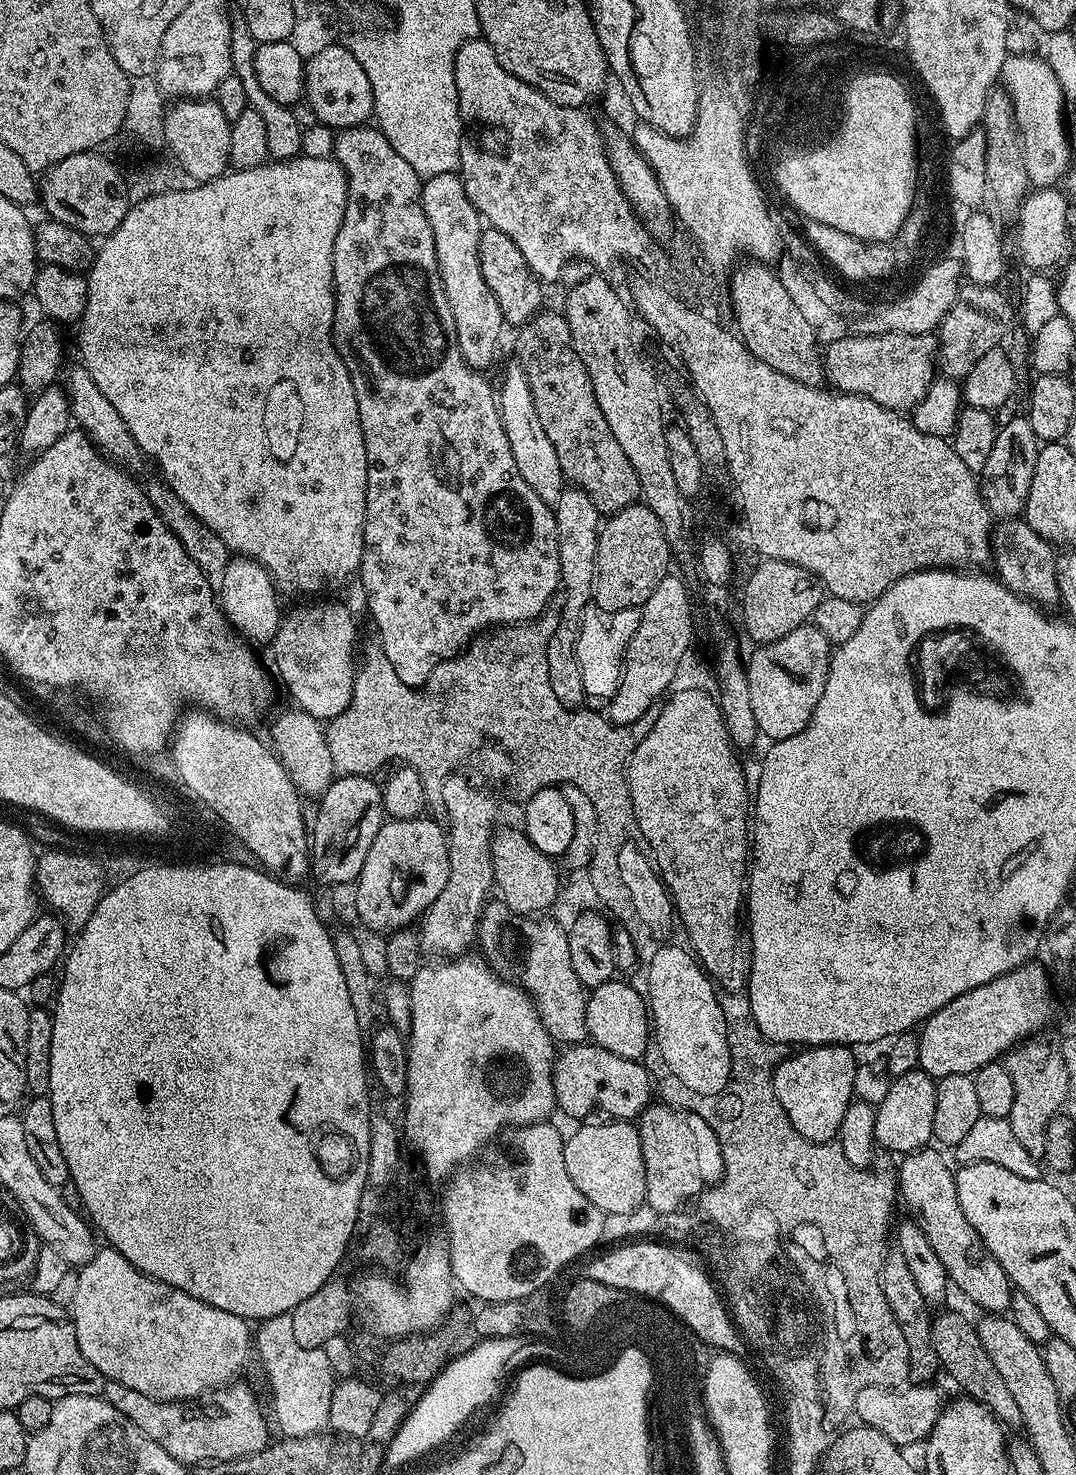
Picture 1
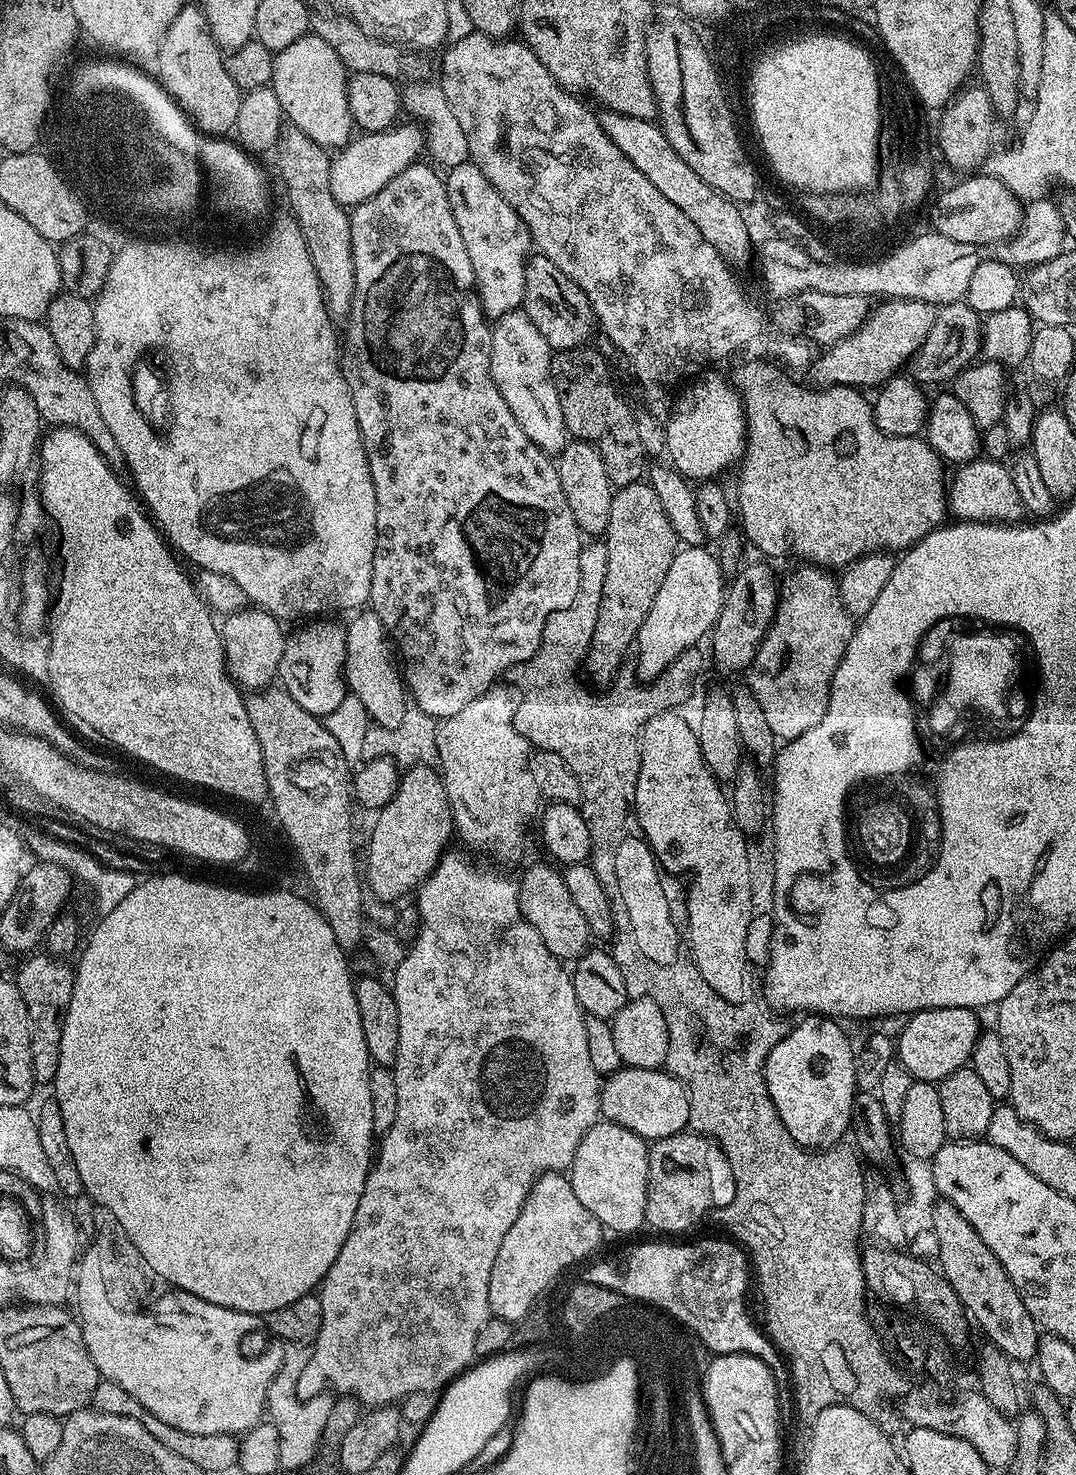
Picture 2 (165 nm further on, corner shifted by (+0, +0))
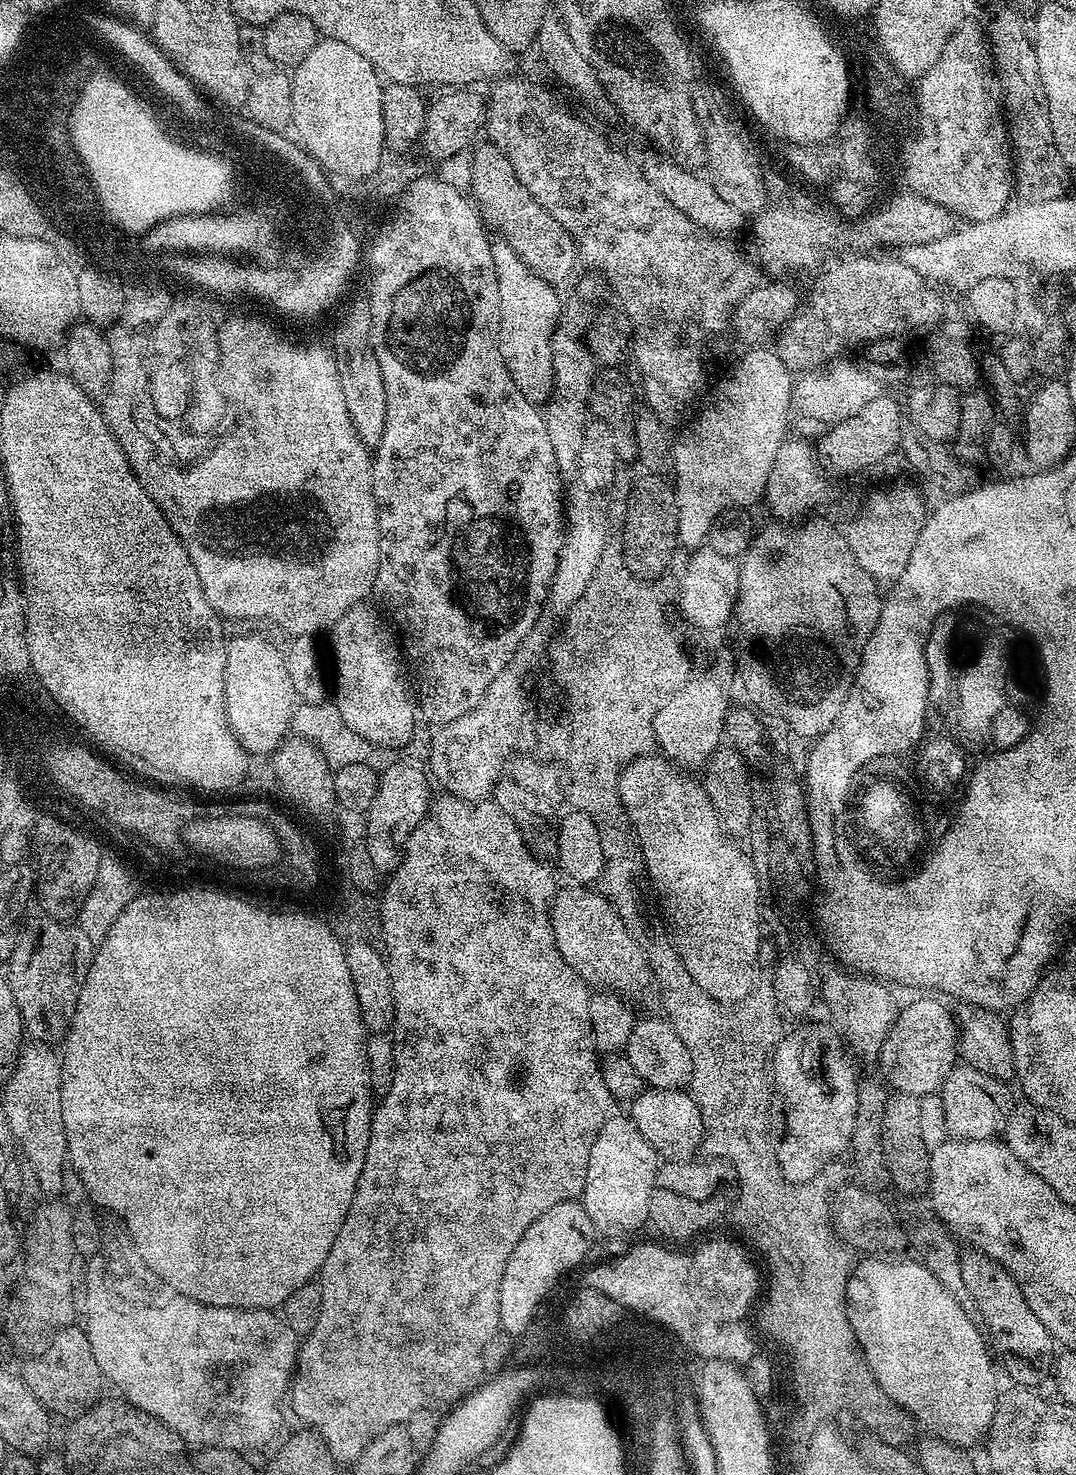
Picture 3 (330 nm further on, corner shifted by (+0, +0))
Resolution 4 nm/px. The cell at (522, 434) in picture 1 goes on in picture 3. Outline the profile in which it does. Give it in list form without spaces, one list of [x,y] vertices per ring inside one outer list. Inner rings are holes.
[[[503,238],[493,243],[492,257],[500,295],[500,353],[518,390],[540,406],[552,390],[552,339],[562,300],[556,297],[557,289],[530,270]]]

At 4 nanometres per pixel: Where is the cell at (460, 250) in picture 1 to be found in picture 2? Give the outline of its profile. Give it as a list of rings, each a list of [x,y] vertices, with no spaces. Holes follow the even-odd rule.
[[[476,163],[447,169],[446,183],[454,222],[458,222],[458,228],[462,230],[462,240],[466,242],[466,252],[474,266],[476,290],[480,293],[484,315],[499,318],[507,312],[517,311],[524,299],[526,257],[534,248],[528,227]]]

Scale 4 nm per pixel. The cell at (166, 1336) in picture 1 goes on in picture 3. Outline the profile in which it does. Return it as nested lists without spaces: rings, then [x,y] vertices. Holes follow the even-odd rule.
[[[90,1258],[87,1261],[91,1269],[90,1279],[90,1321],[92,1334],[92,1348],[94,1351],[94,1362],[98,1362],[101,1377],[108,1380],[117,1388],[119,1395],[133,1404],[135,1408],[146,1410],[146,1414],[154,1414],[166,1426],[170,1426],[189,1445],[228,1448],[243,1453],[246,1448],[260,1448],[276,1431],[282,1428],[282,1416],[280,1420],[280,1403],[285,1403],[286,1393],[290,1388],[290,1381],[298,1359],[298,1337],[290,1326],[275,1311],[263,1308],[223,1308],[222,1306],[210,1306],[197,1300],[191,1302],[174,1302],[164,1310],[138,1310],[138,1312],[116,1312],[110,1310],[110,1302],[106,1298],[106,1290],[102,1284],[102,1264],[98,1258]]]

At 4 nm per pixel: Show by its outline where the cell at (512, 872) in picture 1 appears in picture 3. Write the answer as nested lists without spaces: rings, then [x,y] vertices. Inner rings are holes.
[[[588,886],[568,887],[572,888],[561,887],[557,891],[556,899],[552,902],[552,929],[558,952],[562,954],[562,958],[589,986],[618,992],[628,998],[632,998],[635,992],[646,991],[652,982],[654,984],[654,968],[648,965],[649,957],[646,955],[641,941],[634,935],[633,929],[631,927],[628,929],[624,925],[623,918],[616,913],[615,906],[606,897],[592,892],[596,890]]]

